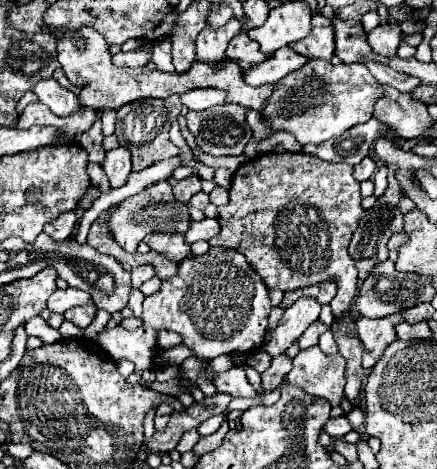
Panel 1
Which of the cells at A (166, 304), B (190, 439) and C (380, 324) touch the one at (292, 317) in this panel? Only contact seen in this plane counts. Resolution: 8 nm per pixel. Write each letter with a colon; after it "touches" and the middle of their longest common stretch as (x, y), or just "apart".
A: touches (264, 338)
B: apart
C: apart

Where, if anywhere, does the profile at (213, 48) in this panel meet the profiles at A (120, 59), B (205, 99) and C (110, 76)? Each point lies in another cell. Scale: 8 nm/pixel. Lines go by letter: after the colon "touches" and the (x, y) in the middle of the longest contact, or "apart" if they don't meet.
A: apart
B: apart
C: touches (210, 63)

